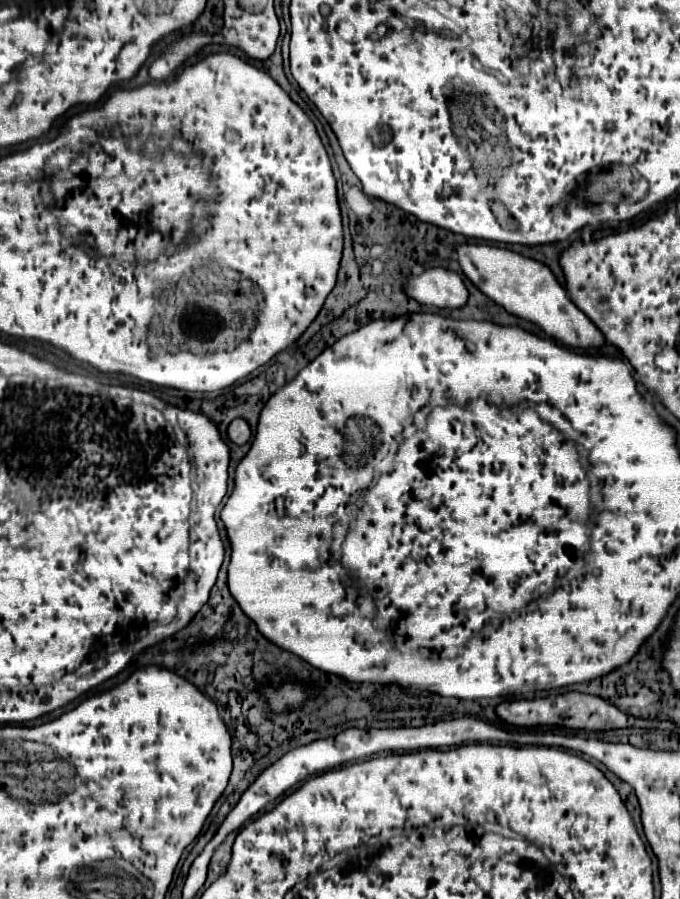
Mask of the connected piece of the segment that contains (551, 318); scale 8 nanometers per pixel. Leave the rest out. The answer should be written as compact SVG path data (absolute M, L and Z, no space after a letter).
M486 244L458 246L458 262L464 274L482 294L506 308L506 312L540 326L560 344L580 350L598 350L604 346L604 334L590 322L590 318L586 318L586 314L582 314L582 310L574 306L566 290L558 284L554 274L544 264L512 250L502 250Z

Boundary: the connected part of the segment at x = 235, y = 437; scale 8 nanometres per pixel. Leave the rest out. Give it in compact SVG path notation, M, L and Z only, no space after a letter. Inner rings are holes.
M236 418L236 420L232 420L232 424L228 426L228 438L230 438L234 444L238 444L238 446L246 444L246 442L250 440L250 436L252 436L252 430L250 430L250 426L248 426L248 422L246 422L244 418Z

